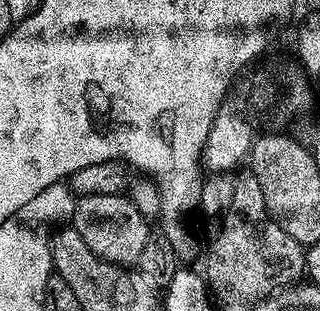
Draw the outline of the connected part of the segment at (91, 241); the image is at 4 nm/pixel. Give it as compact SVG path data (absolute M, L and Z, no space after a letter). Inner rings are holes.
M100 193L79 195L72 204L72 231L84 238L84 246L88 246L88 250L92 250L92 254L96 254L100 259L108 261L109 264L134 266L140 258L140 250L144 250L144 242L148 242L152 235L152 228L146 225L146 220L138 213L137 206L124 197L122 194L105 196Z

